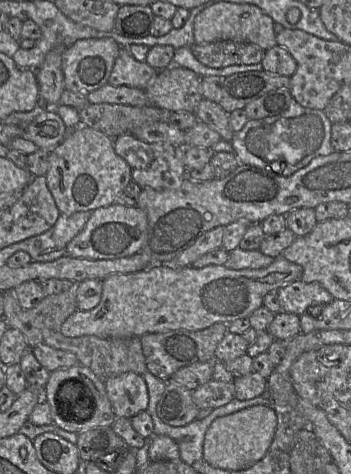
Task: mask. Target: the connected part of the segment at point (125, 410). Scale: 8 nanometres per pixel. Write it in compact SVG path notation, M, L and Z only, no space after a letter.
M128 372L104 380L107 396L117 417L132 418L146 411L149 394L145 380Z

